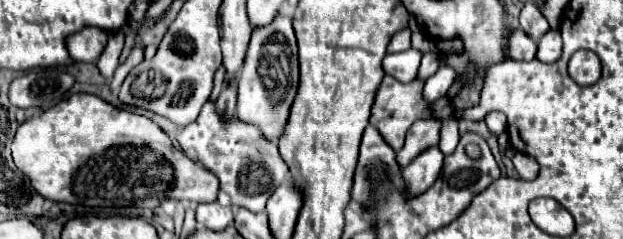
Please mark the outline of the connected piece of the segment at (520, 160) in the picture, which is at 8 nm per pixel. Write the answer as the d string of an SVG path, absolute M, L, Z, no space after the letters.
M517 151L512 162L522 179L534 180L537 177L540 167L532 156Z

